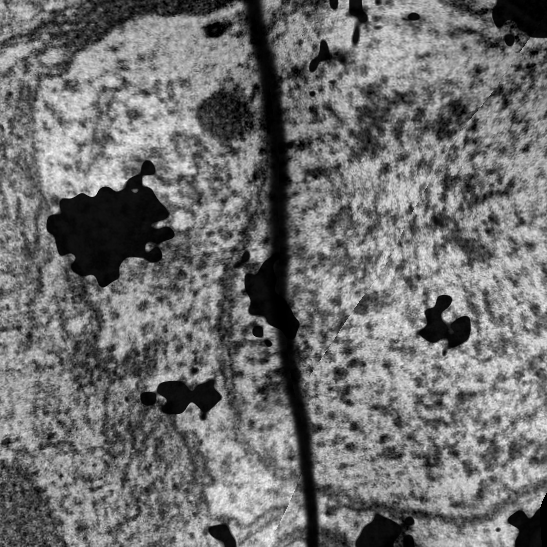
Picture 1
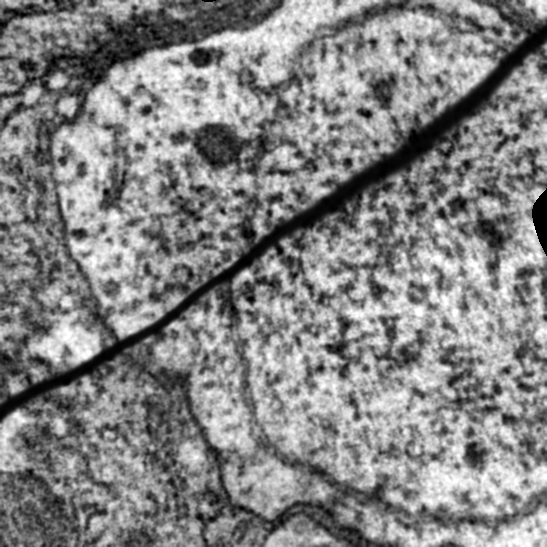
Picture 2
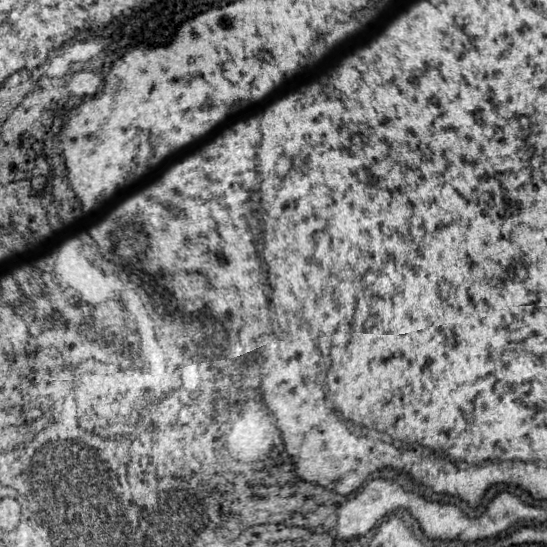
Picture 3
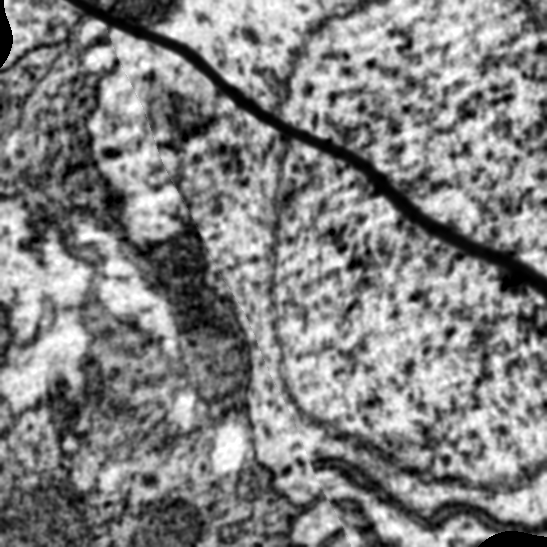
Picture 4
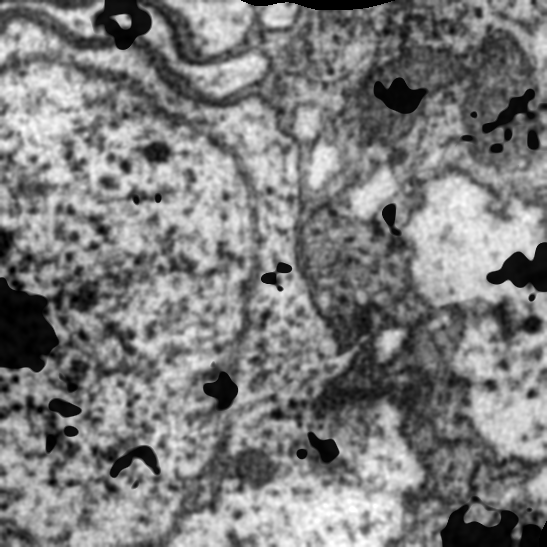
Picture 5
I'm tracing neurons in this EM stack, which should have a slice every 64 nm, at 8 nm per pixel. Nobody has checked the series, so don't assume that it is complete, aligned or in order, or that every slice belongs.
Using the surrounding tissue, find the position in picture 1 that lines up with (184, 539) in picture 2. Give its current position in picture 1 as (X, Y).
(162, 539)

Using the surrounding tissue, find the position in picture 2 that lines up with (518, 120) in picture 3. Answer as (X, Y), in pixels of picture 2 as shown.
(494, 147)

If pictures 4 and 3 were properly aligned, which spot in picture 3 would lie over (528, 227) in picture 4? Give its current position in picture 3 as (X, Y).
(524, 190)

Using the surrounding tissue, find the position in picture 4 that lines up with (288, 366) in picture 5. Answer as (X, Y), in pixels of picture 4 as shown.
(235, 215)

